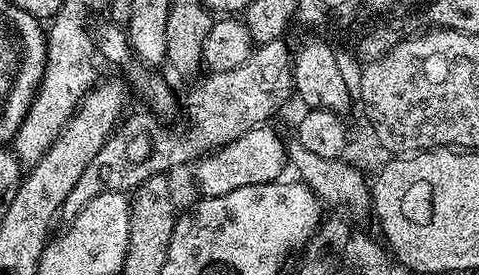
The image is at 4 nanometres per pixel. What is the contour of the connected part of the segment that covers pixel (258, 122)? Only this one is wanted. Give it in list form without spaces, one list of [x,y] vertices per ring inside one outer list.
[[[284,41],[262,42],[250,54],[249,59],[239,68],[231,68],[227,72],[209,72],[206,78],[198,86],[189,90],[189,95],[183,98],[183,116],[185,112],[185,123],[182,126],[166,125],[160,118],[156,118],[149,112],[143,114],[130,113],[113,131],[108,140],[99,148],[99,153],[91,164],[87,164],[83,176],[71,188],[67,200],[61,206],[61,214],[66,219],[72,220],[95,196],[103,196],[103,192],[131,192],[143,185],[151,176],[156,174],[168,175],[170,172],[188,167],[205,157],[206,154],[218,150],[221,146],[231,144],[239,136],[243,136],[248,130],[255,130],[266,125],[265,122],[276,110],[285,106],[285,101],[294,97],[293,88],[293,63],[291,61],[291,50],[285,47]]]

